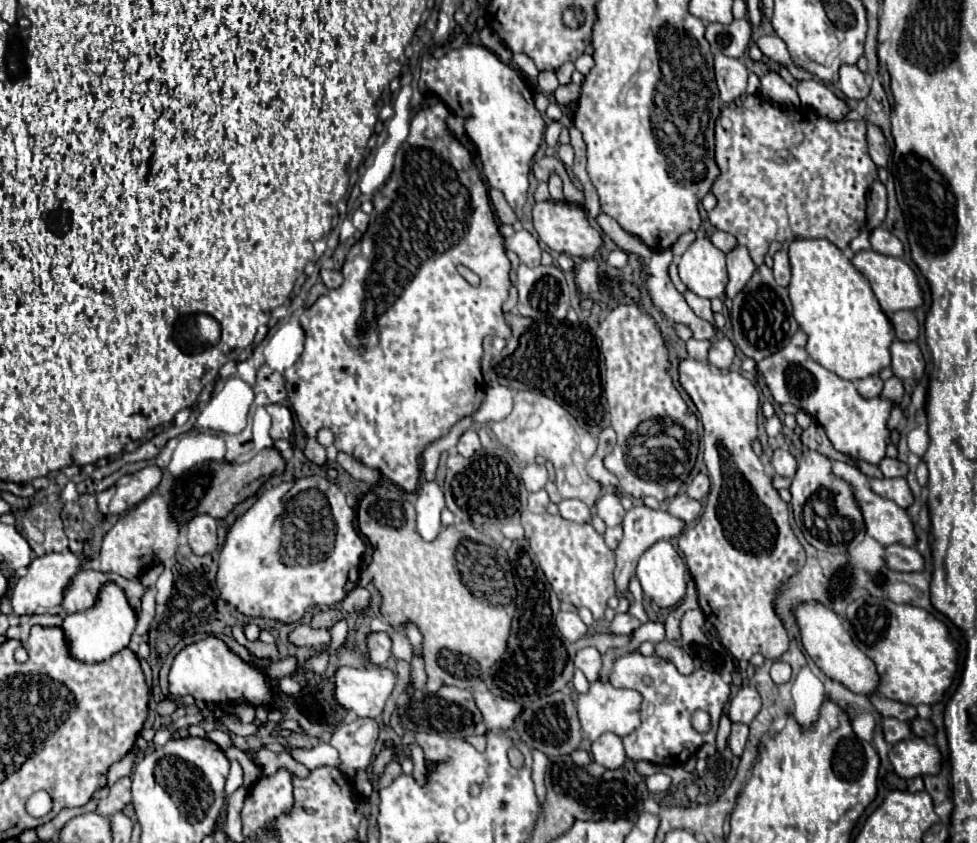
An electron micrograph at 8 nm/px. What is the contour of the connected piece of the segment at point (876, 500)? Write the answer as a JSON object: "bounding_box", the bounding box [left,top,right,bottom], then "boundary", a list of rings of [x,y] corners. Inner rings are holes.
{"bounding_box":[832,462,918,546],"boundary":[[[834,462],[832,466],[834,474],[844,478],[846,482],[852,484],[852,490],[854,490],[854,496],[864,512],[864,522],[866,522],[866,534],[876,538],[882,546],[892,546],[892,544],[904,544],[904,546],[916,546],[918,538],[916,538],[916,532],[914,532],[914,524],[910,520],[910,516],[906,514],[906,510],[902,510],[900,506],[896,506],[892,500],[886,500],[886,498],[880,498],[878,494],[874,494],[866,484],[868,484],[868,478],[852,464],[846,464],[846,462]]]}

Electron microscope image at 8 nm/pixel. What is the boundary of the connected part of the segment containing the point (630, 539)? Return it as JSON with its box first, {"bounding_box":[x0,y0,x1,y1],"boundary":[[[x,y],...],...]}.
{"bounding_box":[614,504,686,604],"boundary":[[[644,504],[634,506],[632,510],[626,512],[626,516],[624,516],[624,538],[622,538],[622,542],[618,544],[618,548],[616,548],[614,582],[616,582],[616,592],[622,594],[622,596],[626,596],[626,600],[628,600],[630,604],[634,604],[634,596],[632,596],[632,592],[630,592],[630,588],[628,588],[628,582],[630,582],[630,578],[632,578],[634,572],[636,572],[636,564],[638,564],[640,556],[642,556],[652,544],[656,544],[658,540],[670,540],[670,538],[678,536],[678,534],[684,530],[684,526],[686,526],[686,524],[684,524],[680,518],[670,516],[666,510],[652,510],[652,508],[644,506]]]}

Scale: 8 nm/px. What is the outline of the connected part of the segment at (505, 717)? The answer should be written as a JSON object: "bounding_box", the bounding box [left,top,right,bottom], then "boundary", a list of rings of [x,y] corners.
{"bounding_box":[474,692,524,732],"boundary":[[[474,692],[474,700],[484,716],[486,728],[490,728],[494,732],[512,728],[512,724],[516,722],[516,716],[520,716],[520,708],[524,708],[518,702],[504,700],[490,692]]]}

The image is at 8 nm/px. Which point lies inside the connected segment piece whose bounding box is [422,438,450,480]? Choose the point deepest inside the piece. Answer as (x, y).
(432, 453)

